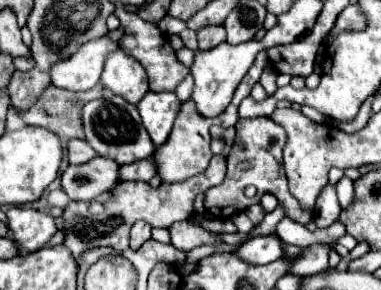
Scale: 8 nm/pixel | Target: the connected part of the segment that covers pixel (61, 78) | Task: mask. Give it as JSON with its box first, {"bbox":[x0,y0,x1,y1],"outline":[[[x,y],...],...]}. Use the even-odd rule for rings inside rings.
{"bbox":[52,36,120,90],"outline":[[[110,36],[82,44],[72,58],[62,60],[52,68],[52,84],[68,90],[92,88],[100,80],[108,54],[118,48],[120,42],[114,42]]]}

